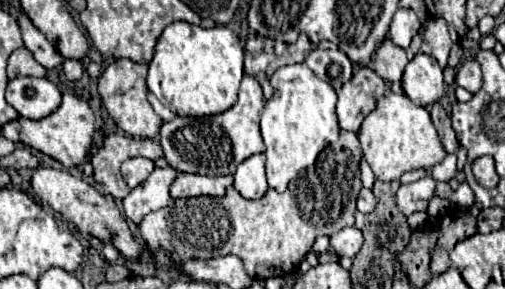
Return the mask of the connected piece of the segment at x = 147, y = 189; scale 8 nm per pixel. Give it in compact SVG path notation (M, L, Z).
M156 168L140 186L136 186L124 198L124 216L140 224L140 218L144 218L144 214L170 206L174 200L168 190L174 178L176 178L176 170Z

